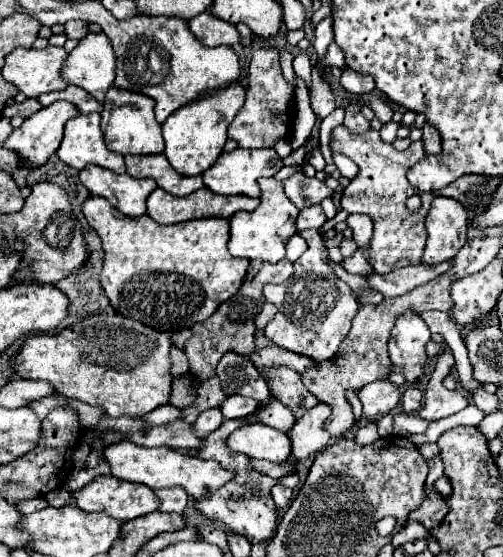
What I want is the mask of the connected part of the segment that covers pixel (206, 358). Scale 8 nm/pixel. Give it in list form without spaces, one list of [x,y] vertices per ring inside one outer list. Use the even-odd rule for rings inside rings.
[[[282,259],[278,261],[276,265],[262,265],[260,273],[252,279],[246,279],[242,283],[242,287],[238,289],[236,295],[232,295],[228,301],[224,301],[216,313],[212,317],[208,317],[208,321],[202,321],[202,323],[196,323],[192,327],[192,335],[188,337],[188,341],[184,343],[184,351],[188,355],[188,361],[190,361],[190,371],[192,375],[196,375],[196,379],[200,381],[206,381],[212,377],[212,371],[216,369],[220,357],[226,353],[226,351],[234,351],[234,353],[240,353],[240,355],[252,355],[254,351],[254,317],[262,311],[262,305],[264,305],[264,295],[262,295],[262,289],[266,283],[282,283],[286,281],[290,275],[292,275],[292,263],[288,259]]]

